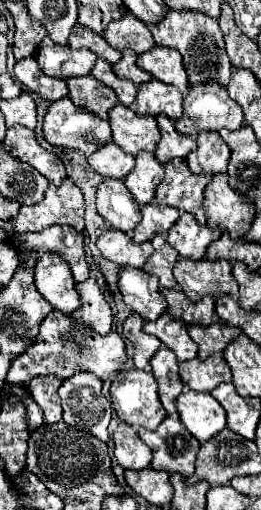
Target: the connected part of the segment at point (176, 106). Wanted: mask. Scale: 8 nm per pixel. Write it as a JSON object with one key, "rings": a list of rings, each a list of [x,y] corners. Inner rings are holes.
{"rings":[[[149,81],[139,85],[139,93],[135,99],[135,113],[139,115],[161,115],[165,113],[169,119],[177,121],[181,117],[183,95],[179,89],[165,85],[161,81]]]}

